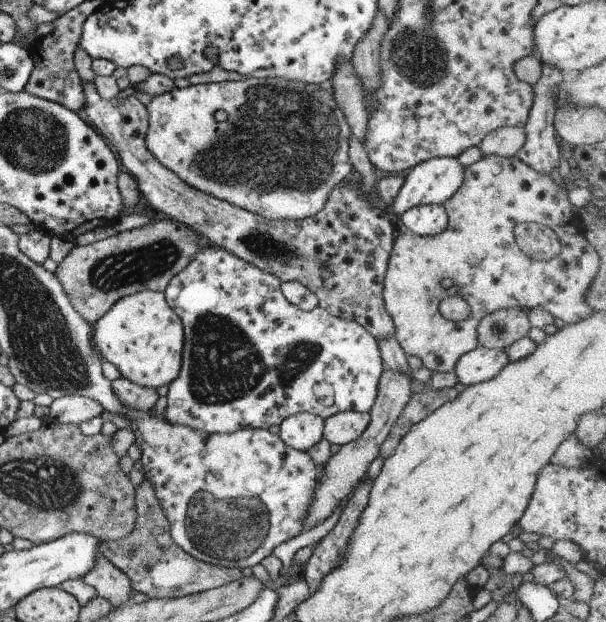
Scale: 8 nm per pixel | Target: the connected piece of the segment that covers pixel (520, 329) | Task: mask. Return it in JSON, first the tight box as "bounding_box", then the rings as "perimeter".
{"bounding_box":[477,308,532,349],"perimeter":[[[522,308],[499,309],[483,317],[477,327],[479,345],[485,348],[507,349],[520,337],[528,336],[532,325],[528,311]]]}

